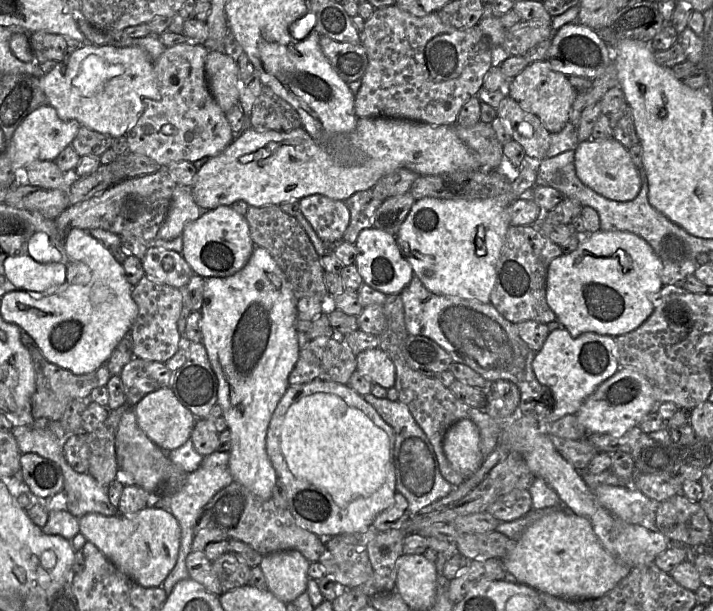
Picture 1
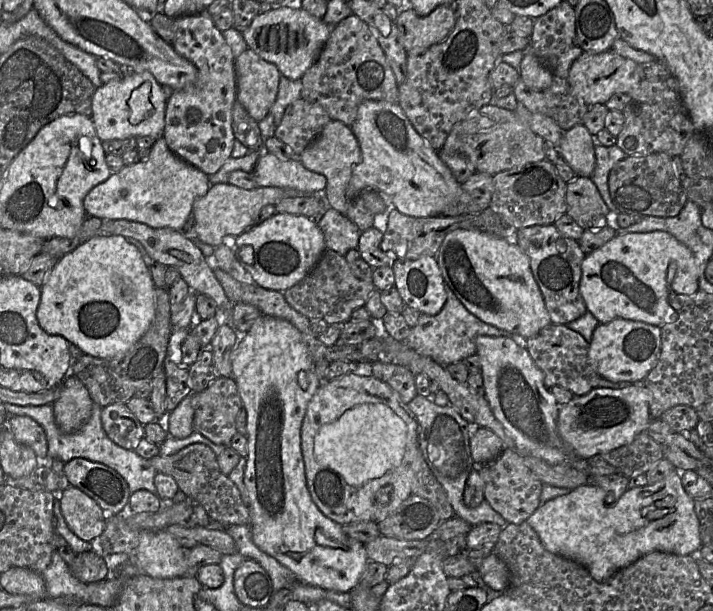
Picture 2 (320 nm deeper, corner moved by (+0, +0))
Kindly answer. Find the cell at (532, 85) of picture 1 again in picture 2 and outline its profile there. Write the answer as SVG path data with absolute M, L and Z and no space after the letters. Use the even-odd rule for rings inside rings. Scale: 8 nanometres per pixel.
M612 50L601 53L583 52L571 65L566 80L571 92L590 107L605 104L613 95L628 93L644 79L642 64Z

